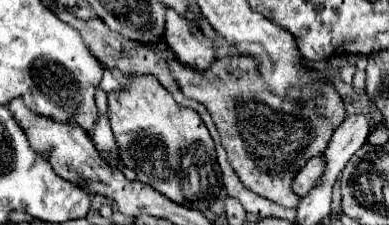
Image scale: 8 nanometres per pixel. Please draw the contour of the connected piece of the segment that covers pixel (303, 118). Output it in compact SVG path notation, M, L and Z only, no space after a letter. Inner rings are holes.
M164 38L152 44L154 50L162 52L168 64L170 74L178 82L182 94L186 98L194 98L204 104L218 128L222 146L228 154L228 160L242 184L258 196L274 200L282 206L296 206L298 196L290 192L290 178L310 156L320 156L330 142L330 136L338 124L344 120L342 100L338 90L330 82L330 92L318 100L322 104L322 120L316 112L308 108L298 108L290 100L282 100L270 92L266 92L262 78L254 72L254 60L248 56L226 56L212 62L206 70L196 70L192 66L184 66L168 48Z

